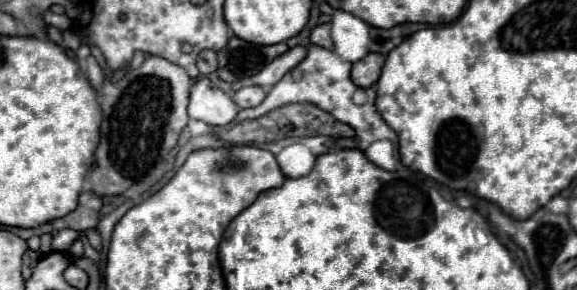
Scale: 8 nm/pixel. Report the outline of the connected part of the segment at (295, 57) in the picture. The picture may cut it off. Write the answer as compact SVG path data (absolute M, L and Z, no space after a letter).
M304 45L292 47L290 51L286 51L284 55L276 57L272 63L268 63L260 73L256 73L256 75L252 77L252 83L254 83L254 85L260 85L260 87L264 87L264 89L272 87L272 85L278 83L288 71L292 71L292 69L306 57L306 53L308 53L308 49L306 49Z

